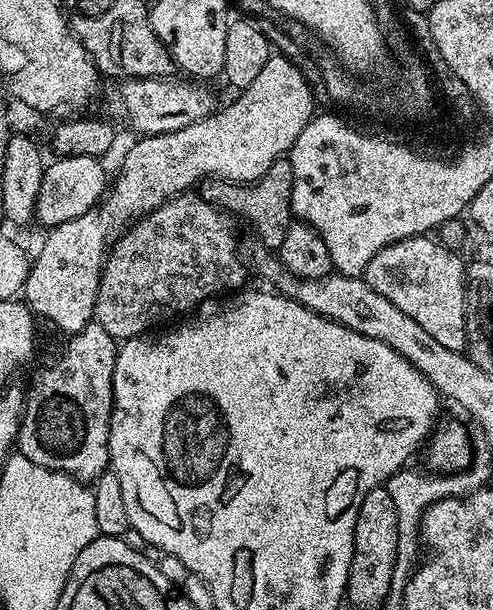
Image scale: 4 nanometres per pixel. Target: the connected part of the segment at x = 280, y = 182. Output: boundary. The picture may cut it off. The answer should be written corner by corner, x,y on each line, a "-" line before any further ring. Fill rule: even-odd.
282,157
274,161
271,169
263,173
254,183
214,182
214,187
204,188
206,199
212,201
220,210
230,216
238,215
253,226
255,234
261,238
260,246
265,249
276,249
283,245
283,237
287,237
289,224
295,216
291,205
291,189
293,188
293,167
288,158

